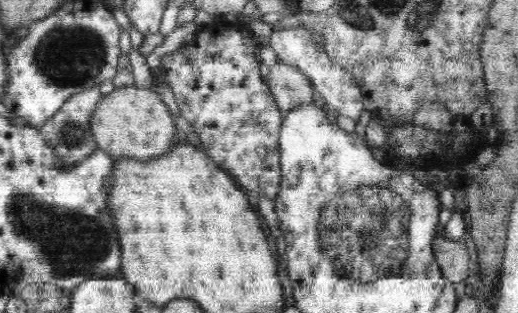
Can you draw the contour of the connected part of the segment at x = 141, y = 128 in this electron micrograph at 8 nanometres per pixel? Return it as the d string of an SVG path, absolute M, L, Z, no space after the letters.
M136 86L120 87L109 95L103 95L100 104L94 111L91 127L99 150L111 154L117 162L134 160L148 163L163 159L163 156L166 156L171 148L179 142L178 138L176 138L177 129L174 119L175 117L170 113L170 109L168 109L158 93Z

